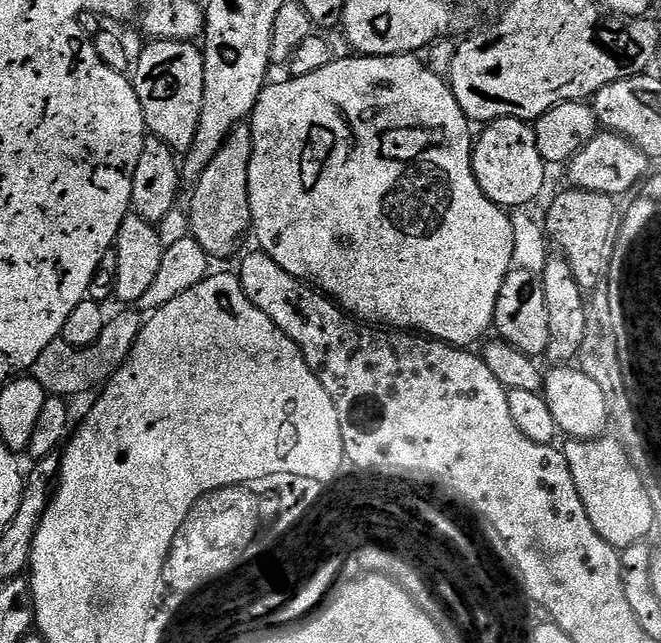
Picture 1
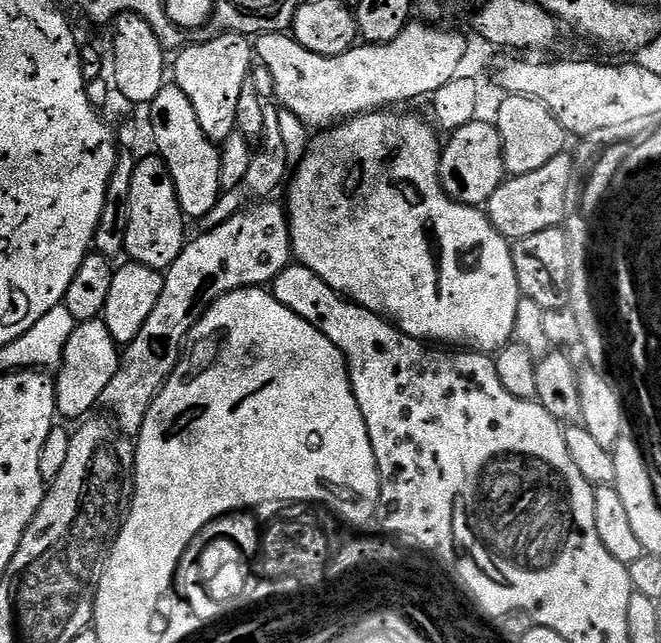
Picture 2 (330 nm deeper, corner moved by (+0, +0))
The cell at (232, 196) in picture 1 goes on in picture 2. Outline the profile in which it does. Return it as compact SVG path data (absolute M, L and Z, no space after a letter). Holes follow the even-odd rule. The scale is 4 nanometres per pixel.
M224 32L212 41L181 48L175 56L176 65L171 65L170 72L172 76L176 75L176 87L190 98L190 106L194 106L194 114L198 114L198 126L202 126L213 144L223 145L238 128L236 119L240 116L240 99L254 65L253 41L237 32Z

